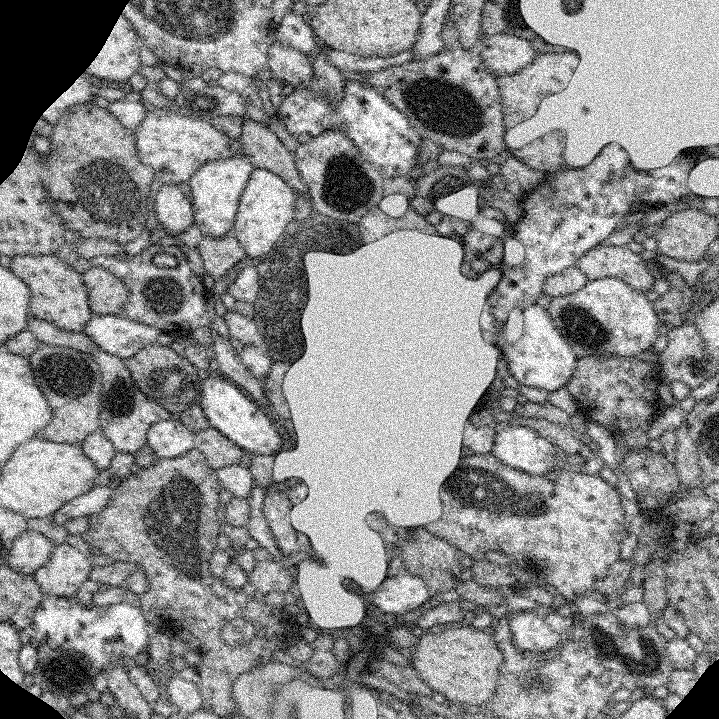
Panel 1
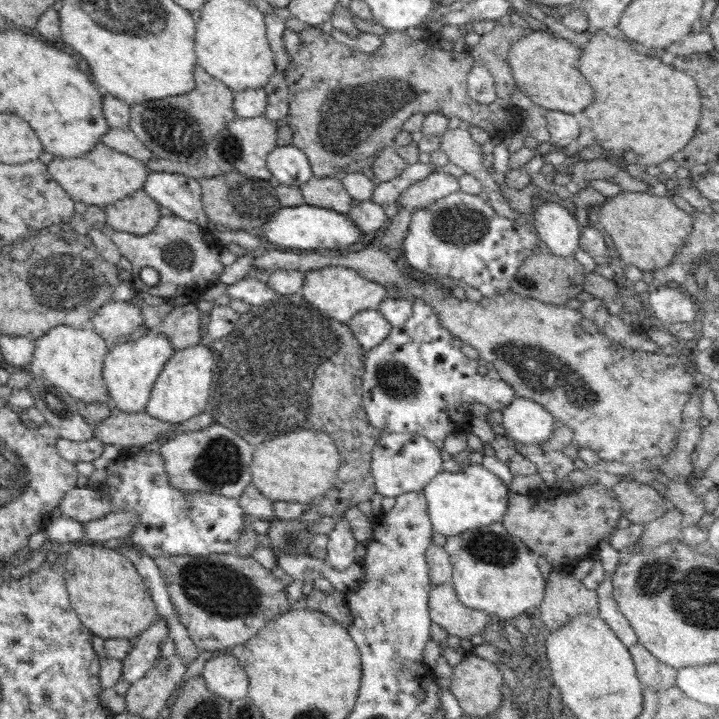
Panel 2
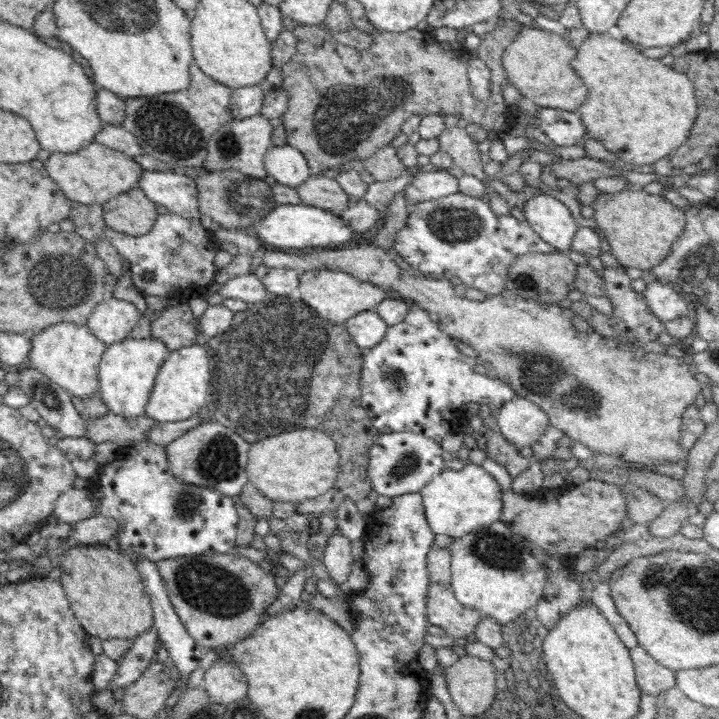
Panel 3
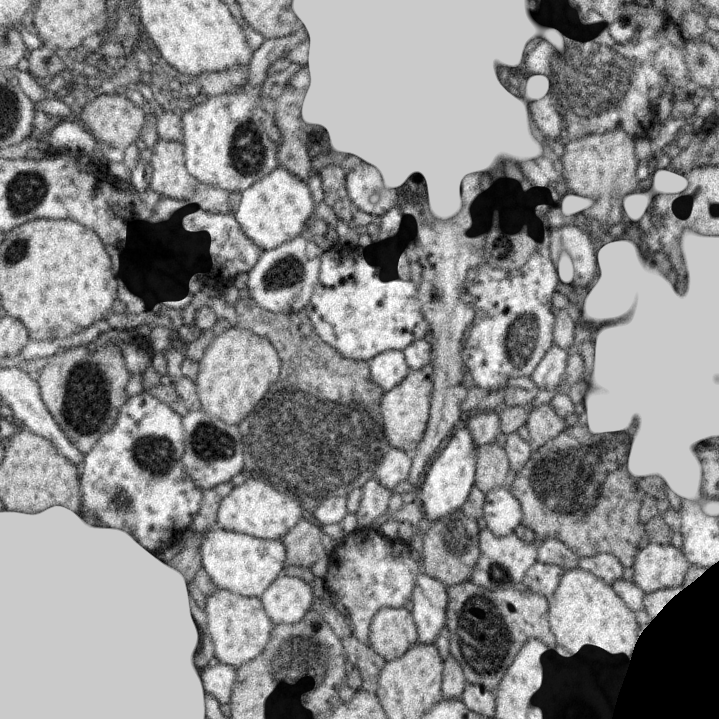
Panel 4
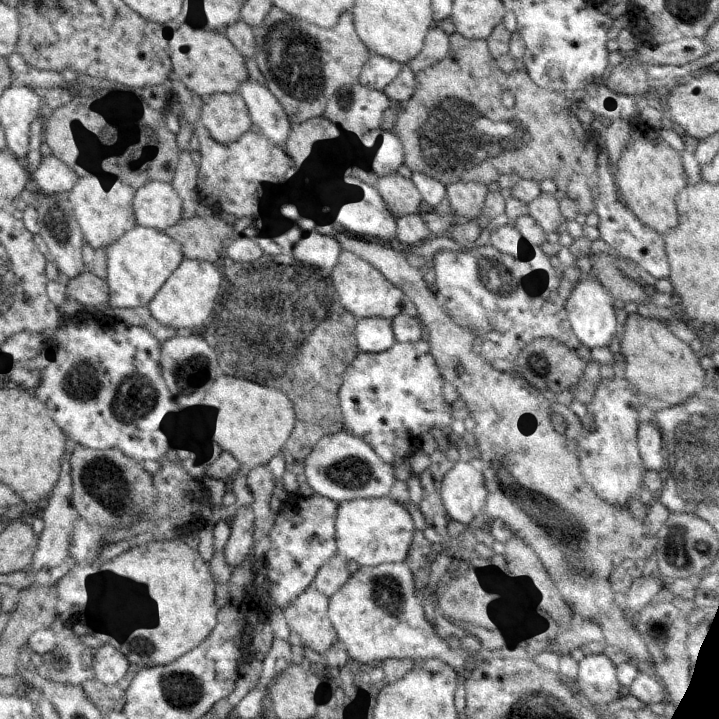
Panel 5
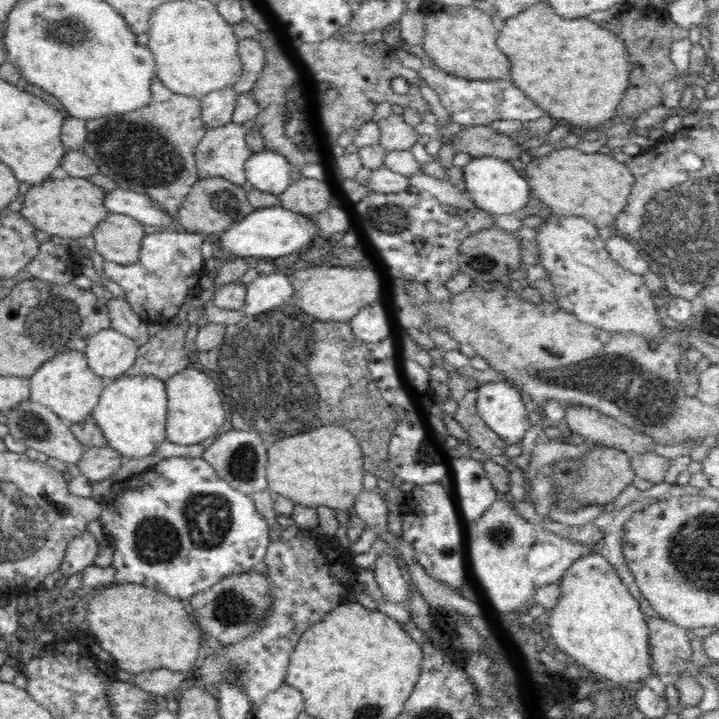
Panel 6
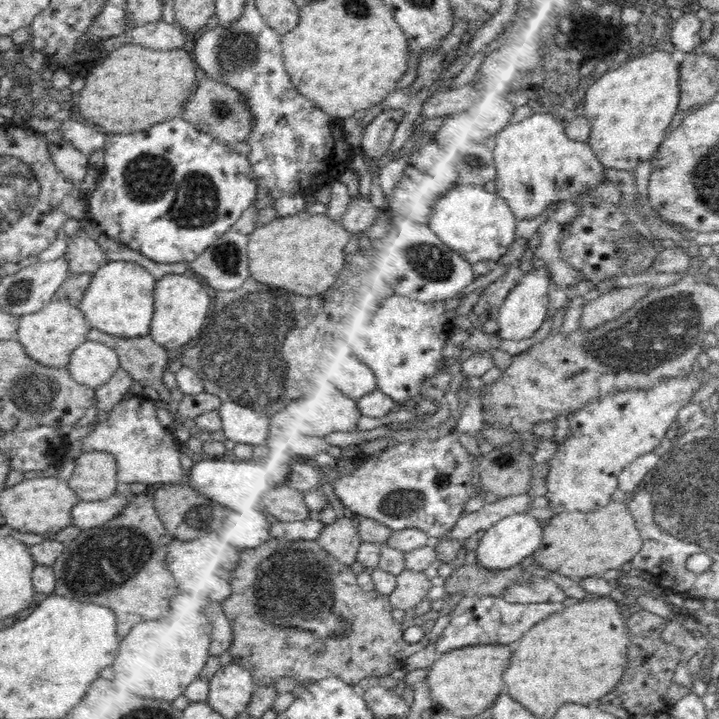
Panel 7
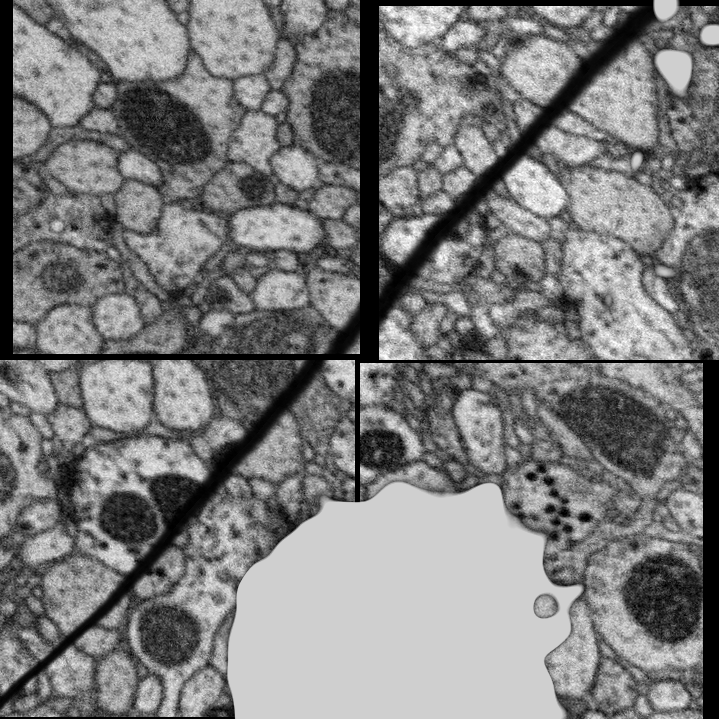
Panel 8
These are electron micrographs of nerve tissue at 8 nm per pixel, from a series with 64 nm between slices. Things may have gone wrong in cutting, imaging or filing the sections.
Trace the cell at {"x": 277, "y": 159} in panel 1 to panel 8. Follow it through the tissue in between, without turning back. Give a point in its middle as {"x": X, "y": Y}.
{"x": 69, "y": 424}

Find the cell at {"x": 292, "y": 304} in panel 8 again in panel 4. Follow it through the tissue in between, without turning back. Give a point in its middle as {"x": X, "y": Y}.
{"x": 395, "y": 467}

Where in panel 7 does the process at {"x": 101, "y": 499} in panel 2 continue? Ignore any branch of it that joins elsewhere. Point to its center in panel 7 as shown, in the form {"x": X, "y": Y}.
{"x": 73, "y": 164}

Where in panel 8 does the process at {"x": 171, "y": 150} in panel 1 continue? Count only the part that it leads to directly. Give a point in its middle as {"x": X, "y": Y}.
{"x": 68, "y": 334}

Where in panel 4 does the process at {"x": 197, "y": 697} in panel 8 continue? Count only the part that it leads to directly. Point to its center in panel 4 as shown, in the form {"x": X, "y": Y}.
{"x": 6, "y": 338}

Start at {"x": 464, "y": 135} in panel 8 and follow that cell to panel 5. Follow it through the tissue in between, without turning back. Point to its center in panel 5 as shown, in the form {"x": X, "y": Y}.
{"x": 543, "y": 209}

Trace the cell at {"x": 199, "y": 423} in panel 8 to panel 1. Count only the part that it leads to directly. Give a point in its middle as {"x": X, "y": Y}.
{"x": 265, "y": 206}

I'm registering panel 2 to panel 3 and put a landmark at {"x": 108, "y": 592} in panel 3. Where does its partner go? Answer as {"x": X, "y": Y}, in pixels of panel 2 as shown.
{"x": 108, "y": 592}

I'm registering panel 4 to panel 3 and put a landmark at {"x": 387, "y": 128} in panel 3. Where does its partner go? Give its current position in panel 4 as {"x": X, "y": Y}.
{"x": 580, "y": 435}

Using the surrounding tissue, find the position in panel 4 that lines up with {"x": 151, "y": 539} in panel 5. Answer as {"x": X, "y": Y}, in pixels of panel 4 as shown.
{"x": 87, "y": 334}

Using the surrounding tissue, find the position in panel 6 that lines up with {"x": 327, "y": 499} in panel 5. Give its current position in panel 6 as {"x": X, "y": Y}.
{"x": 434, "y": 483}

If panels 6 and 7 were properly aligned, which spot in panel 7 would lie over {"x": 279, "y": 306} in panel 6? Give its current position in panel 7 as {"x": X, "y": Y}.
{"x": 261, "y": 413}

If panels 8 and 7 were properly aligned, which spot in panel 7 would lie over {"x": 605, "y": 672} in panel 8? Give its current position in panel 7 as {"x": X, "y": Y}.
{"x": 683, "y": 90}

